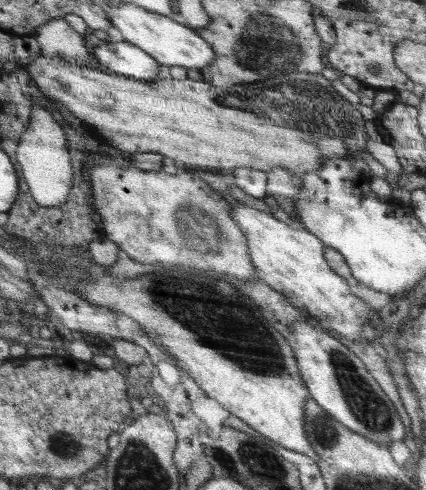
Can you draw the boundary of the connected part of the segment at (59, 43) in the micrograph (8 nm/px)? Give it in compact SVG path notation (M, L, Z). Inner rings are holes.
M62 17L54 18L52 21L44 23L44 25L36 29L33 36L40 45L40 56L70 62L70 64L78 64L78 66L84 66L84 62L86 62L86 66L92 66L94 64L92 48L85 43L84 36L76 33Z

